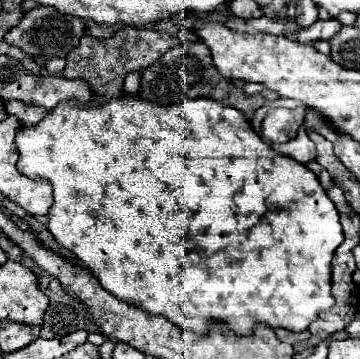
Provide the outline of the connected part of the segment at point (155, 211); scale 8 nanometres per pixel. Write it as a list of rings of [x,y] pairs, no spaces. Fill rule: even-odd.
[[[96,96],[88,104],[58,104],[38,126],[30,126],[18,132],[16,148],[20,152],[18,170],[30,178],[46,178],[54,188],[54,204],[48,212],[48,230],[54,240],[68,248],[82,262],[82,266],[86,266],[98,278],[98,282],[120,300],[126,300],[146,312],[162,314],[182,330],[200,336],[206,336],[212,330],[212,324],[228,324],[228,330],[232,330],[236,336],[250,336],[258,324],[302,332],[322,312],[334,306],[334,298],[330,294],[332,258],[344,240],[336,206],[320,186],[316,174],[296,160],[288,160],[288,156],[280,156],[276,150],[272,150],[252,130],[246,116],[234,108],[226,108],[214,100],[188,100],[170,108],[148,104],[136,96]]]

